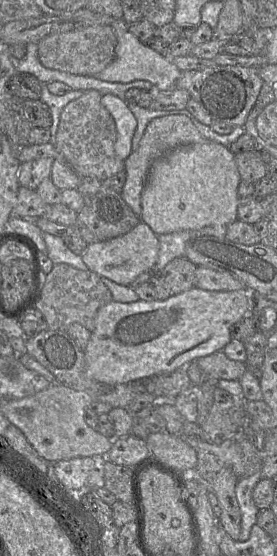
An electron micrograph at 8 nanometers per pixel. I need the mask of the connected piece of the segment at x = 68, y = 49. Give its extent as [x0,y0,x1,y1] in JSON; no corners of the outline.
[38,25,117,76]

